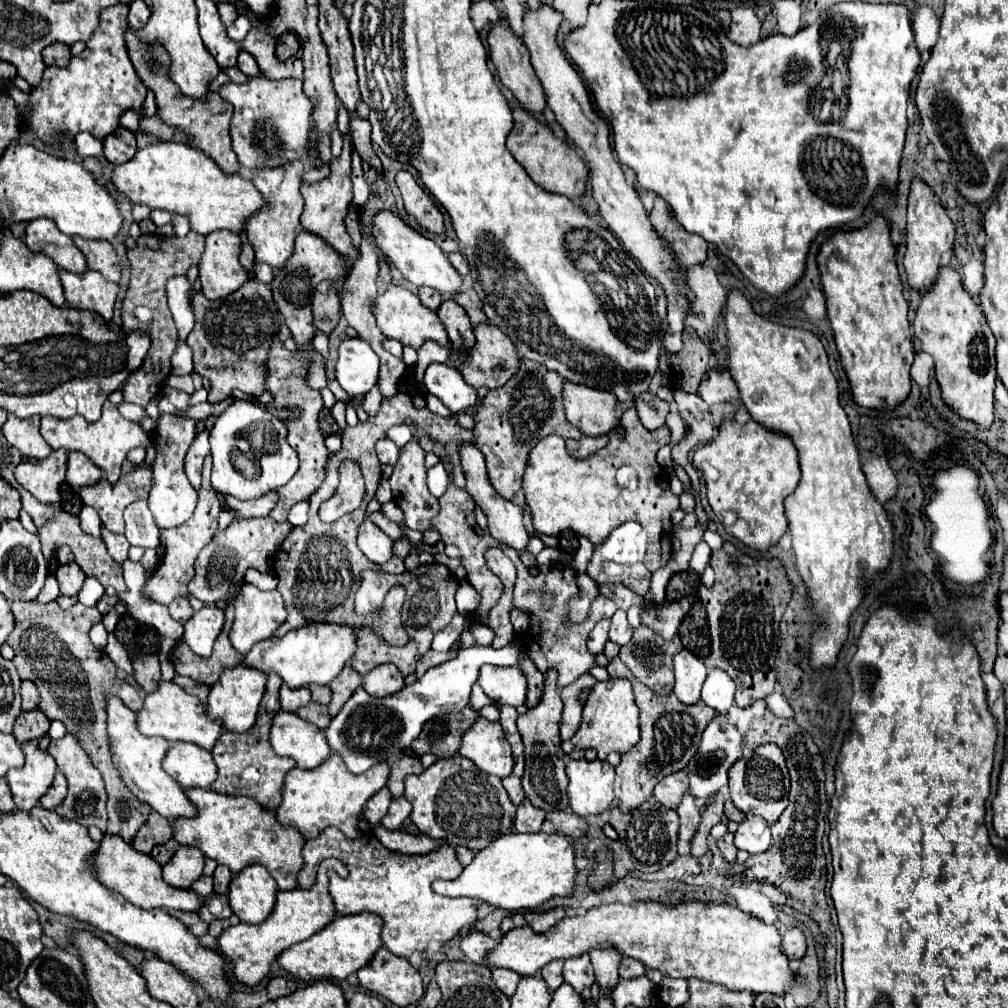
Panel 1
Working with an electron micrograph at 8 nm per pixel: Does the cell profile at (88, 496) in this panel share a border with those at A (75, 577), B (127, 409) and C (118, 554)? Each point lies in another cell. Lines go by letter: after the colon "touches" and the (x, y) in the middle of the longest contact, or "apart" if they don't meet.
A: apart
B: apart
C: touches (111, 531)

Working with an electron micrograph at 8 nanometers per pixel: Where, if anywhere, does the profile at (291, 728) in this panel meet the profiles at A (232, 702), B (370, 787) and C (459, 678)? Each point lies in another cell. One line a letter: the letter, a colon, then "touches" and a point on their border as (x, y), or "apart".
A: apart
B: touches (315, 767)
C: touches (327, 741)

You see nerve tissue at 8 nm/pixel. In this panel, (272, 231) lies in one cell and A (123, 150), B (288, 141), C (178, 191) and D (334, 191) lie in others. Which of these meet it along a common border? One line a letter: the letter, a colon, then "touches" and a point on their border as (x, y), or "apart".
A: apart
B: touches (280, 166)
C: touches (261, 208)
D: touches (303, 205)

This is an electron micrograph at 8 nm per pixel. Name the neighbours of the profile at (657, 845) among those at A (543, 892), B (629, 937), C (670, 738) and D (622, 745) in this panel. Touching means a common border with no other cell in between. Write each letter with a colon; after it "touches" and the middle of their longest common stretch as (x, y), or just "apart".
A: apart
B: apart
C: touches (632, 811)
D: apart

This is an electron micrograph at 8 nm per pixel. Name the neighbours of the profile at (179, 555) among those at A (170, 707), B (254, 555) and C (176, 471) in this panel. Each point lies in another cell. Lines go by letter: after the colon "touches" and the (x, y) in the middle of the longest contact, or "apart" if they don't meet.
A: apart
B: touches (194, 563)
C: touches (191, 514)

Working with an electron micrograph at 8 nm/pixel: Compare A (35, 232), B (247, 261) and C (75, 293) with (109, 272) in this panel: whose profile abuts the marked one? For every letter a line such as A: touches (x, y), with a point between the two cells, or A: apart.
A: touches (81, 251)
B: apart
C: touches (103, 276)

